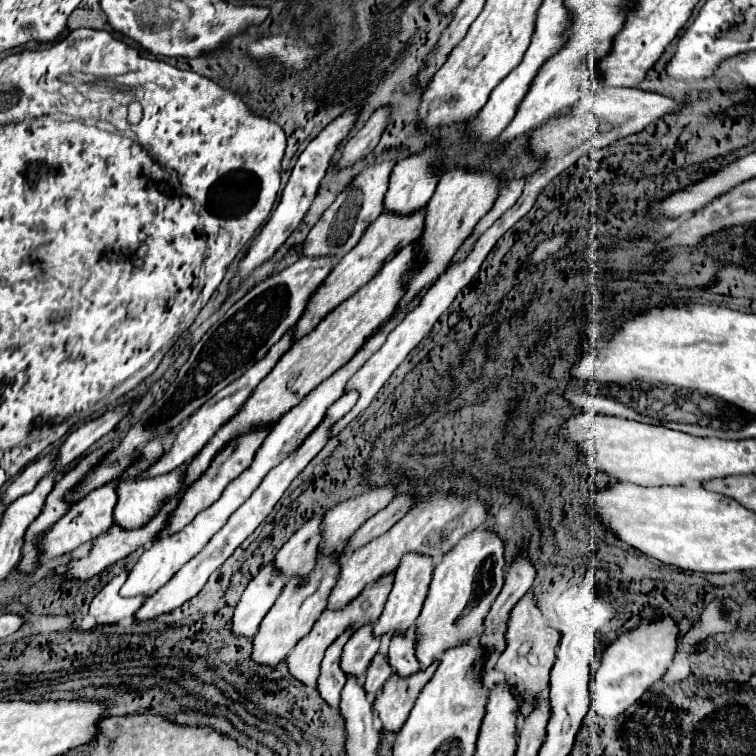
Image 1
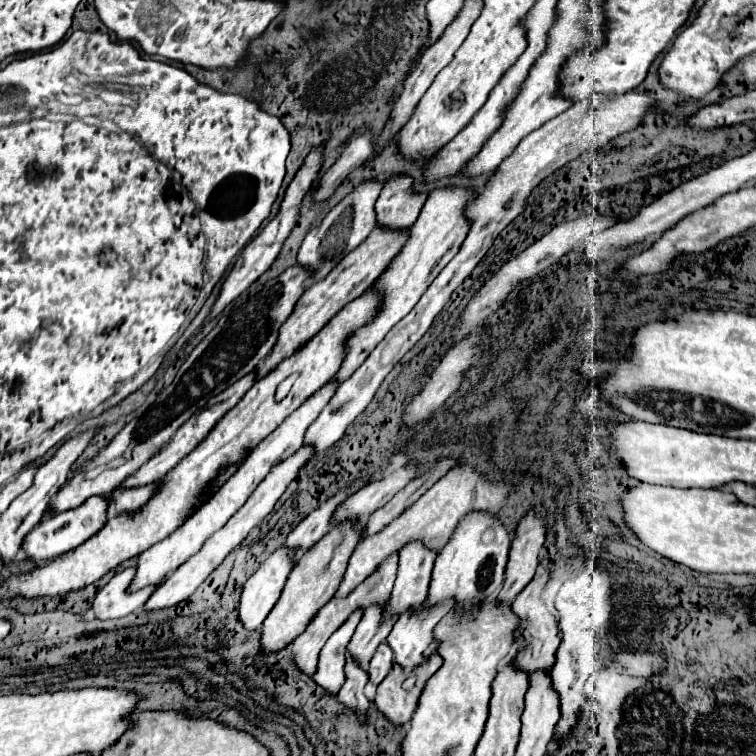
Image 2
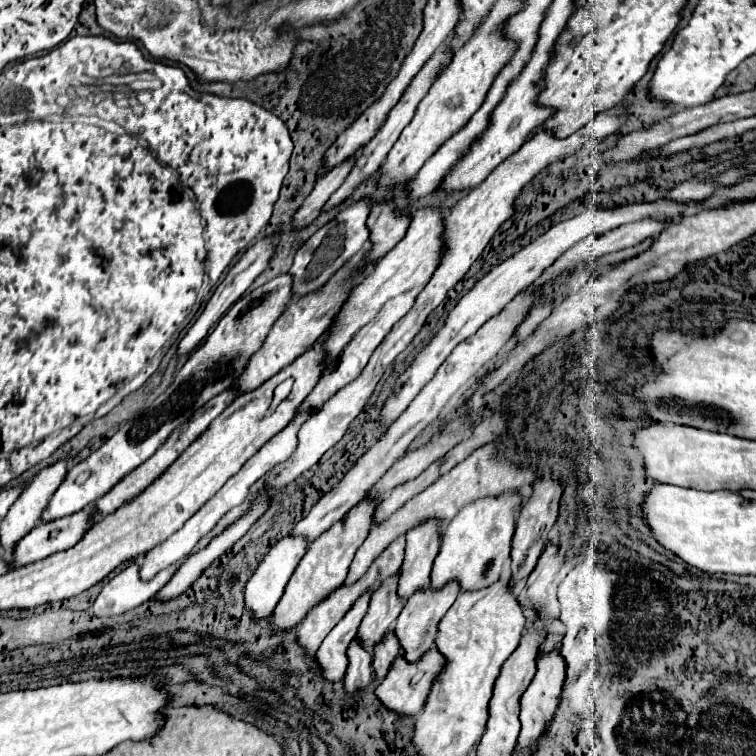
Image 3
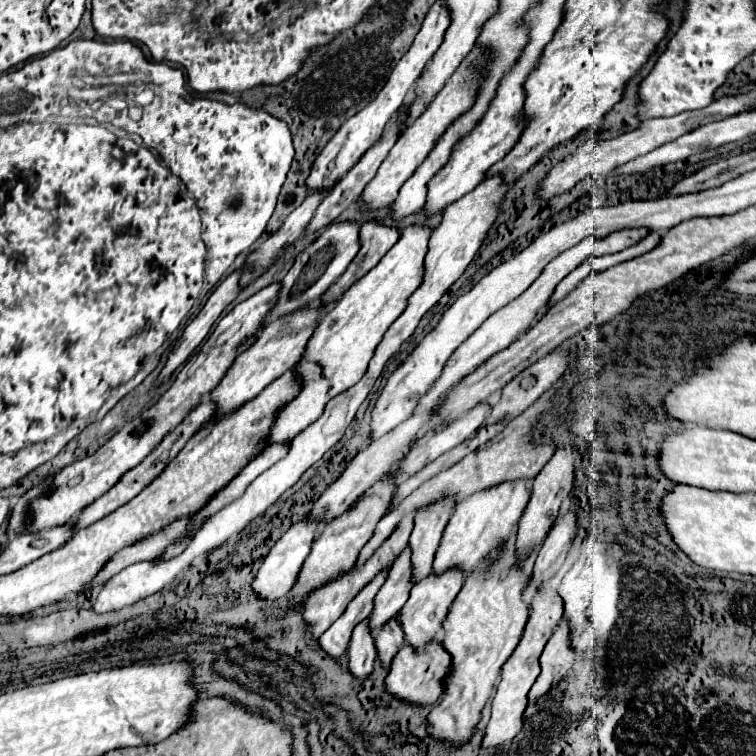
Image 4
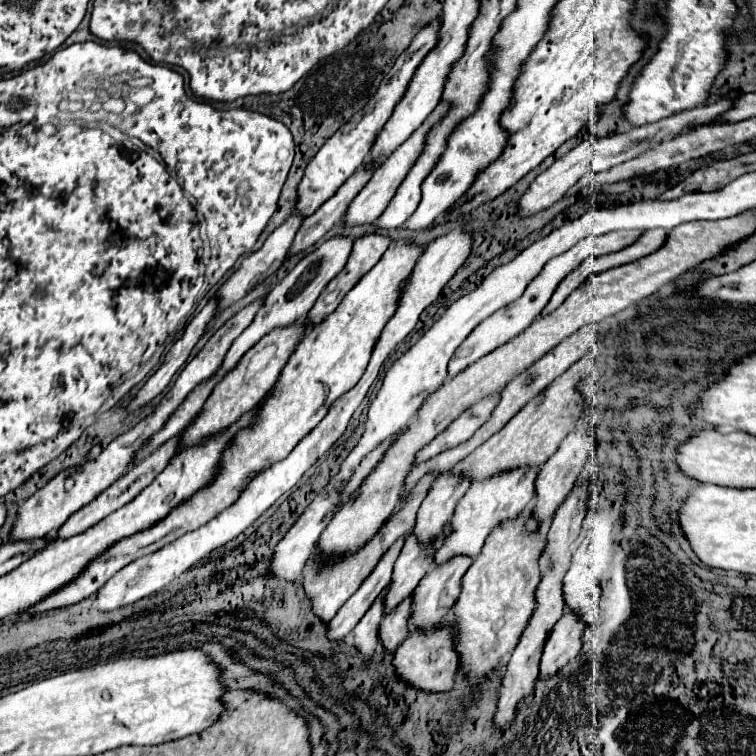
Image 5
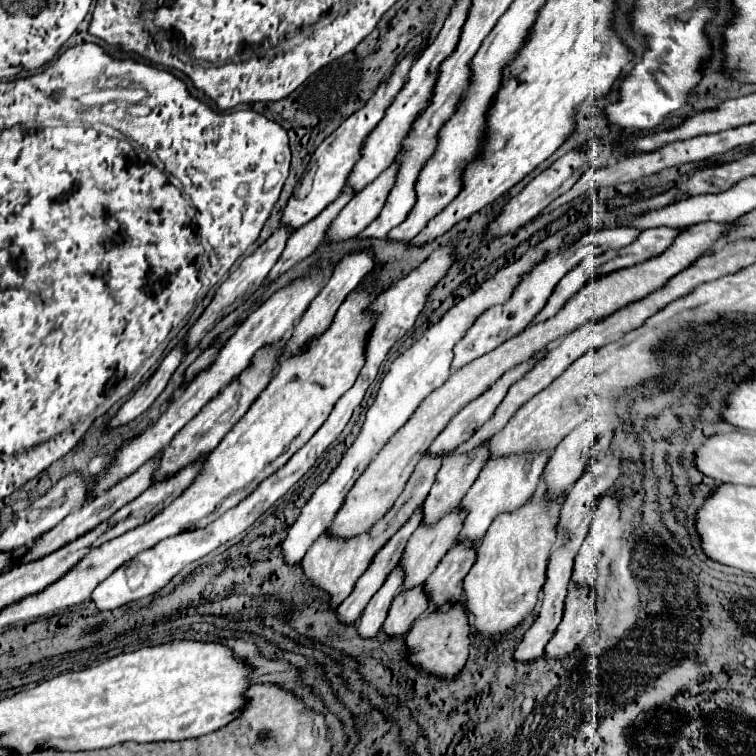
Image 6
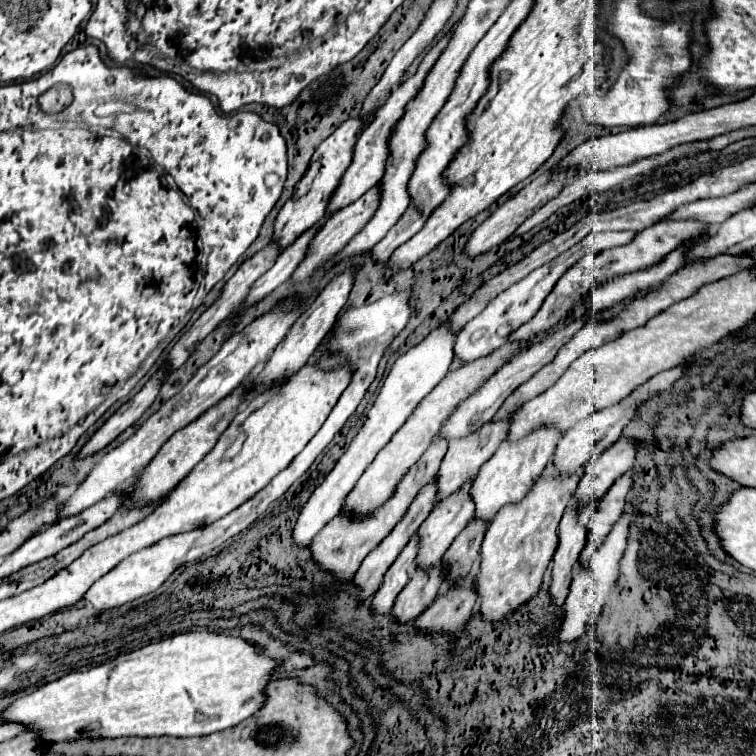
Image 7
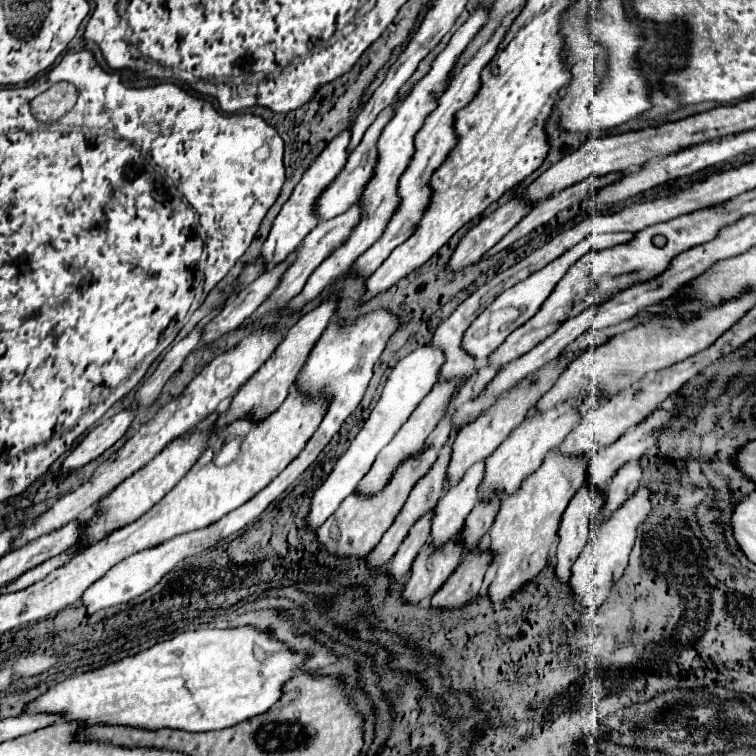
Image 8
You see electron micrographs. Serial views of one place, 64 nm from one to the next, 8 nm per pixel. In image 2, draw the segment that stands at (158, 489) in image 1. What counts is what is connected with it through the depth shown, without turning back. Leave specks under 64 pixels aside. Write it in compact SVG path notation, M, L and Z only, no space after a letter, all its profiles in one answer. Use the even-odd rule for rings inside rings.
M158 482L138 486L138 488L114 488L112 498L114 498L114 512L116 514L134 514L136 508L142 508L154 494L158 492Z

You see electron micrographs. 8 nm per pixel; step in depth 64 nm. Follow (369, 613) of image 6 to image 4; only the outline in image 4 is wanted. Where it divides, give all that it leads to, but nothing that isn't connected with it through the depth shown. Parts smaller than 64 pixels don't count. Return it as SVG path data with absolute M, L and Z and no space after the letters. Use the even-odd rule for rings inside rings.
M360 622L354 628L350 646L348 646L348 668L350 674L356 680L368 678L376 660L376 648L372 636L368 636L368 628L364 628L364 622Z

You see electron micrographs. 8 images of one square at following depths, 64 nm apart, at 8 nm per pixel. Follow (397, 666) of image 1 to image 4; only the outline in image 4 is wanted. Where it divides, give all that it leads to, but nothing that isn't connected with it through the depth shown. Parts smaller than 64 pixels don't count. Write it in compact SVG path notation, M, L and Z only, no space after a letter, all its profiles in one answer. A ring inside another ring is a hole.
M450 572L448 576L428 576L428 580L422 580L410 590L410 598L400 610L398 622L404 632L404 642L410 644L414 652L422 652L426 644L430 644L432 640L440 640L442 636L440 624L444 622L444 616L448 614L448 608L454 602L456 594L460 592L462 584L464 576L460 576L460 572Z

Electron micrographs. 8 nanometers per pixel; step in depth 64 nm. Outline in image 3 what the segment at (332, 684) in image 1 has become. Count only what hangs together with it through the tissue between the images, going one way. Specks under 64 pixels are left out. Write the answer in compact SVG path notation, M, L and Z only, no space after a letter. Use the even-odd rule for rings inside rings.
M368 592L368 596L362 596L362 600L356 600L356 604L352 606L352 612L348 612L348 616L344 616L344 620L340 620L340 624L336 624L336 628L324 638L320 650L316 652L316 660L320 664L318 666L320 676L324 680L340 682L344 678L344 672L348 666L346 650L356 636L356 628L360 626L364 612L368 610L370 596L372 594Z

